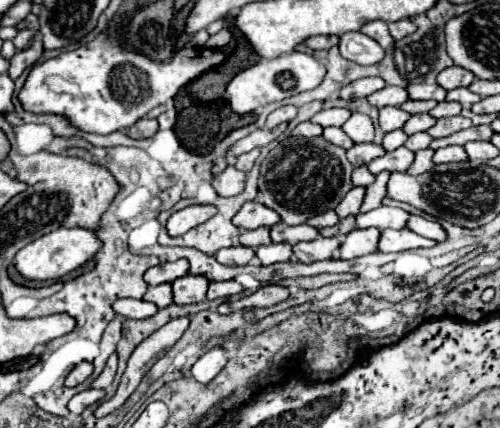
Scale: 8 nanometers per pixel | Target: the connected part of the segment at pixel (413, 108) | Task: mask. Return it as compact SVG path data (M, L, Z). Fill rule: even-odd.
M406 100L400 108L410 114L418 114L418 112L430 112L436 104L438 104L436 100Z

